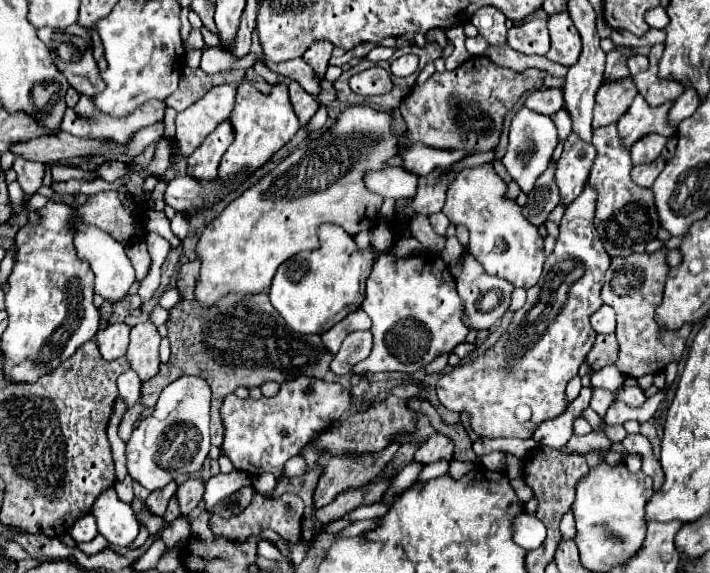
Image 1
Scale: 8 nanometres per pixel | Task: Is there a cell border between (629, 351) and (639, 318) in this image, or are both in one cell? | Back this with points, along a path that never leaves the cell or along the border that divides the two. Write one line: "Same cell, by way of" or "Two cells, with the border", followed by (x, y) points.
Same cell, by way of (632, 334)

